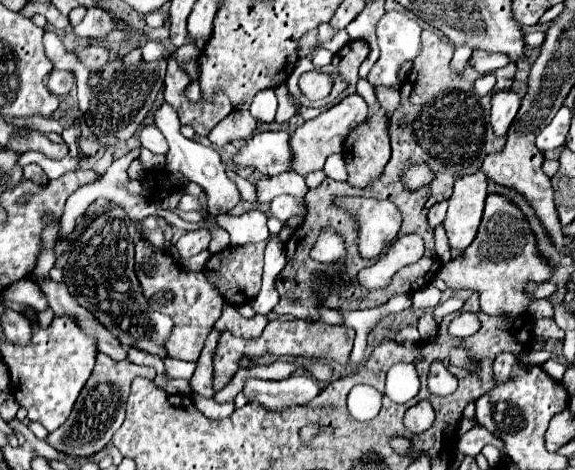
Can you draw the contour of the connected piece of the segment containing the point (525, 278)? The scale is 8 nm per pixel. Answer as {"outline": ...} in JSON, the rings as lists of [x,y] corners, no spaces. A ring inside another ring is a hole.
{"outline":[[[489,195],[485,213],[475,241],[455,259],[443,263],[437,277],[451,289],[471,289],[479,293],[481,311],[493,317],[517,319],[527,313],[533,299],[527,295],[527,283],[545,283],[553,269],[541,259],[535,247],[535,237],[523,213],[501,195]]]}

